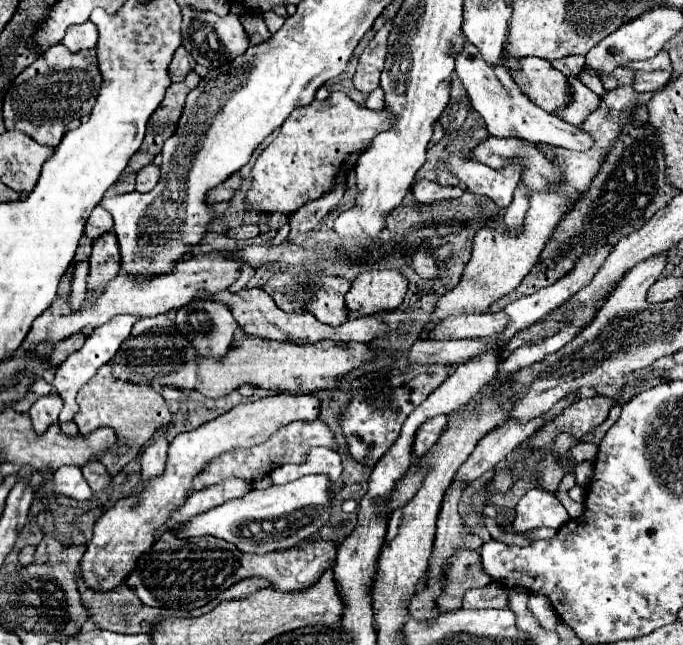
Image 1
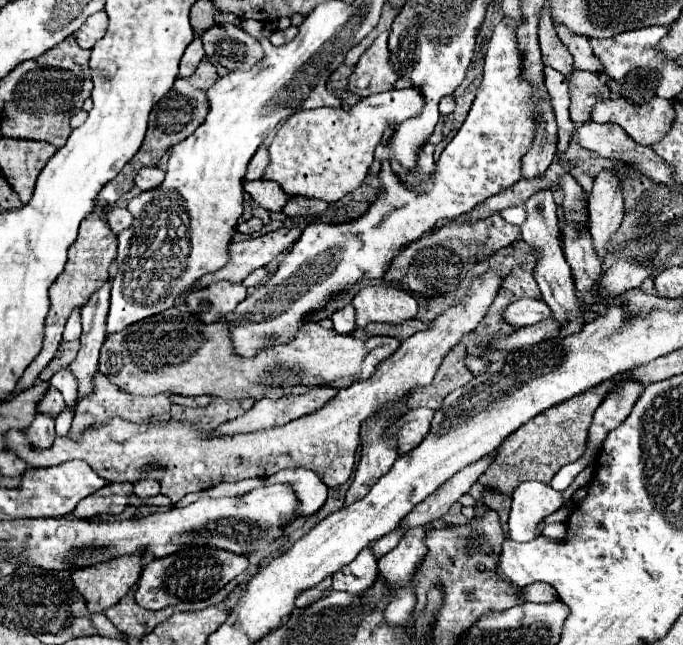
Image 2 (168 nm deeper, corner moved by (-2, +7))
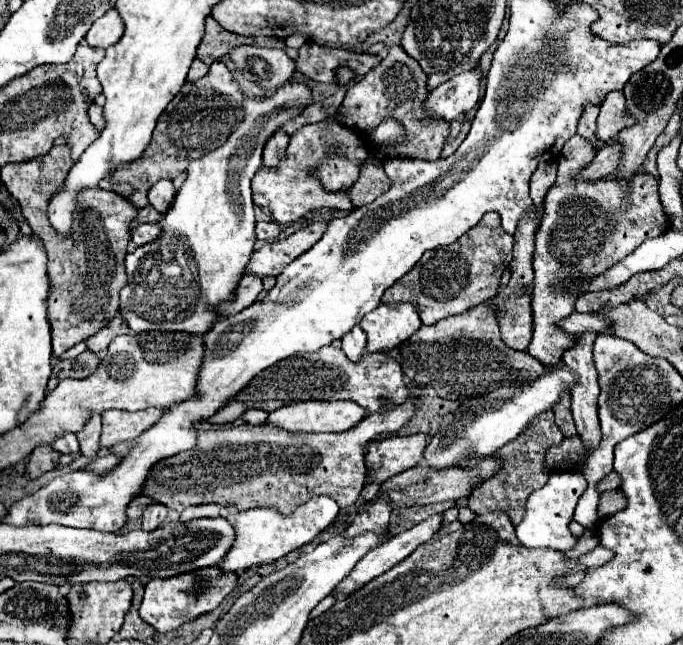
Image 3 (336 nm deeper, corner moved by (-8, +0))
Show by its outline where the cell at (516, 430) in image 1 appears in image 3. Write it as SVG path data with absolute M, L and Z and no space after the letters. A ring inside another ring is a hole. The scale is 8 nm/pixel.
M434 514L428 520L416 524L414 528L388 538L388 542L380 544L378 548L372 548L352 568L352 572L336 586L334 594L346 594L346 596L350 596L356 590L360 590L364 584L368 584L370 580L374 580L376 576L384 574L386 570L390 570L392 566L396 566L398 562L402 562L406 556L410 556L414 552L414 548L418 548L420 544L424 544L426 540L430 540L434 532L438 532L440 520L442 520L442 514Z

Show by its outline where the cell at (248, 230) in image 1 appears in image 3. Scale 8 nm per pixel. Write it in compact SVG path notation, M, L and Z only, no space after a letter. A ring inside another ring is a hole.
M258 222L258 224L256 224L258 240L270 240L270 238L276 238L280 232L282 232L282 228L280 228L276 222Z

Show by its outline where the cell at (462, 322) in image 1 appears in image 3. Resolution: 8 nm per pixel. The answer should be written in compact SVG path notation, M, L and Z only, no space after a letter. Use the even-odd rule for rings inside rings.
M574 312L566 320L562 320L560 326L566 332L570 332L570 334L576 336L576 334L584 334L584 332L596 332L596 334L610 332L612 324L608 324L608 320L604 320L598 314L578 314L578 312Z

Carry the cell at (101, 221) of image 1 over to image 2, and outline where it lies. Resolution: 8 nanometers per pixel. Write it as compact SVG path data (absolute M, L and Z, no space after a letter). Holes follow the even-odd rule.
M106 205L102 217L108 221L108 225L110 225L110 229L112 229L114 233L120 233L122 229L130 227L130 223L132 223L130 211L128 211L128 209L122 209L122 207L118 207L118 205Z

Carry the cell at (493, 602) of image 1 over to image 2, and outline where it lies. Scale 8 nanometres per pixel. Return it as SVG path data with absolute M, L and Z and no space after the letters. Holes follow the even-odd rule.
M546 583L528 585L528 587L524 587L520 593L522 593L522 599L534 601L534 603L550 603L550 601L556 599L554 589L550 589L550 585L546 585Z

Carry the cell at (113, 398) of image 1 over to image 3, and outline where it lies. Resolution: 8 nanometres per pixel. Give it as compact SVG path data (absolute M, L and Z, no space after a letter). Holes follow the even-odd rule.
M146 408L140 412L120 412L120 410L108 410L102 412L102 448L114 448L120 442L128 442L138 438L146 428L156 424L156 420L162 416L162 410L158 408Z

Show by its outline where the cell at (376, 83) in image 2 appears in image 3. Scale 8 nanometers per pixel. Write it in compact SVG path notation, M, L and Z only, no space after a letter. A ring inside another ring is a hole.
M392 46L388 50L388 56L374 70L370 70L360 82L348 88L346 98L338 108L334 120L354 130L364 140L364 146L368 148L368 152L382 162L398 158L398 154L404 154L406 158L416 158L416 160L438 160L444 140L450 134L450 124L442 118L428 116L422 112L422 104L426 96L428 96L428 76L420 68L420 64L412 56L408 56L400 46ZM386 118L394 118L396 122L402 124L404 140L394 142L390 146L372 144L370 134Z

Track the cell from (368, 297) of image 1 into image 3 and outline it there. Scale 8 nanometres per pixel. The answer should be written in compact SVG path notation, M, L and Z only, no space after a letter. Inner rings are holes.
M380 304L360 322L360 328L368 334L368 352L392 350L408 340L422 320L414 312L412 304Z

